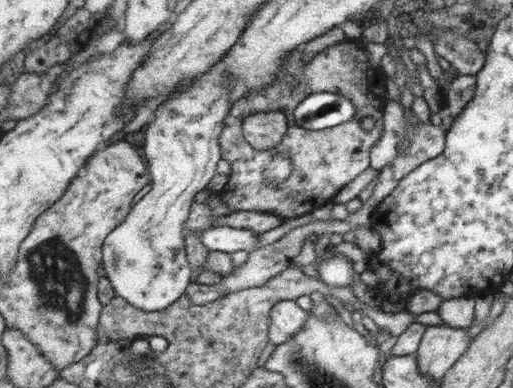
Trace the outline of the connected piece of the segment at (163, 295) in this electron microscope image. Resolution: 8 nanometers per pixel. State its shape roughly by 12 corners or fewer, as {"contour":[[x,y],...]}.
{"contour":[[219,60],[171,93],[140,151],[153,186],[104,246],[147,312],[190,286],[183,230],[218,174],[232,107]]}

